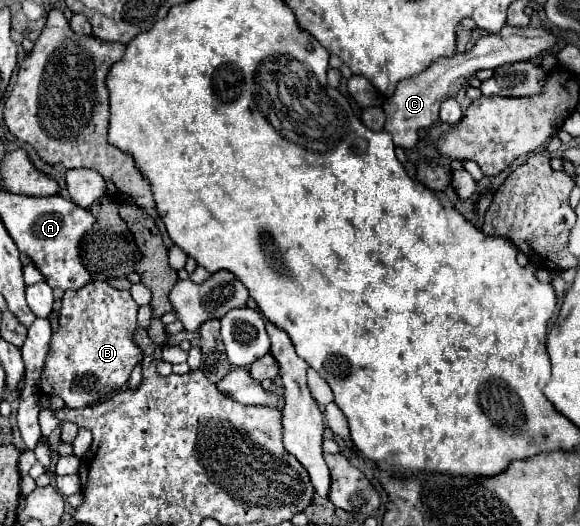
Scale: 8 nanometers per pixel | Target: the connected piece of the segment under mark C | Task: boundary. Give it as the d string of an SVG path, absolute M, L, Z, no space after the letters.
M503 26L499 32L495 34L485 34L481 36L475 46L463 54L455 54L451 58L439 58L435 60L425 72L421 72L419 76L411 78L409 82L403 80L397 84L395 92L391 98L385 100L383 110L385 110L385 130L389 134L393 134L393 142L395 146L401 148L413 148L417 144L417 132L421 128L429 128L435 120L439 120L439 108L445 100L455 98L459 88L471 78L475 76L479 70L495 70L497 66L503 64L515 64L521 60L529 60L535 56L541 56L547 48L551 48L555 44L555 36L547 30L541 28L511 28L511 26Z

